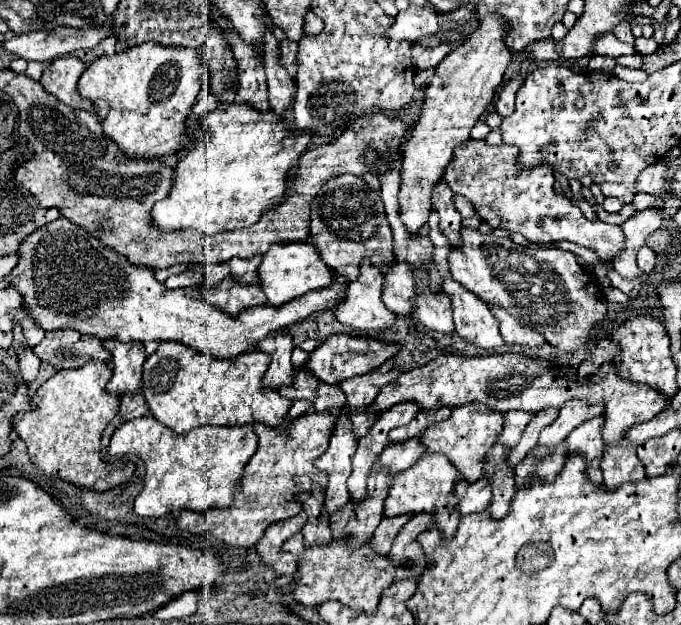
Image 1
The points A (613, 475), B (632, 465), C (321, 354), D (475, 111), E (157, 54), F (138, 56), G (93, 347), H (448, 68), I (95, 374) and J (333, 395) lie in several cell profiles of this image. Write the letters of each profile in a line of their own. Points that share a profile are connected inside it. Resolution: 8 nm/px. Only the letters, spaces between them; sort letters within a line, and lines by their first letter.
A B
C
D H
E F
G
I
J

